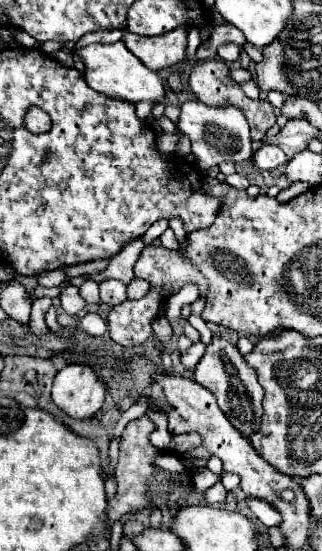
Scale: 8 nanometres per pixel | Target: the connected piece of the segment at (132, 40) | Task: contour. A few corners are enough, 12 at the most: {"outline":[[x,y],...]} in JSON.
{"outline":[[188,28],[144,38],[124,32],[126,48],[158,72],[186,58]]}

